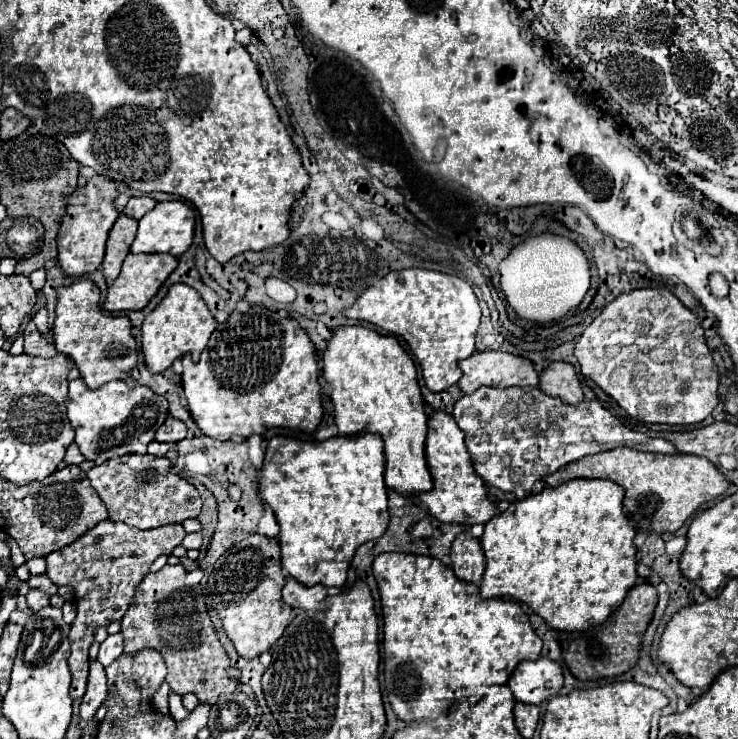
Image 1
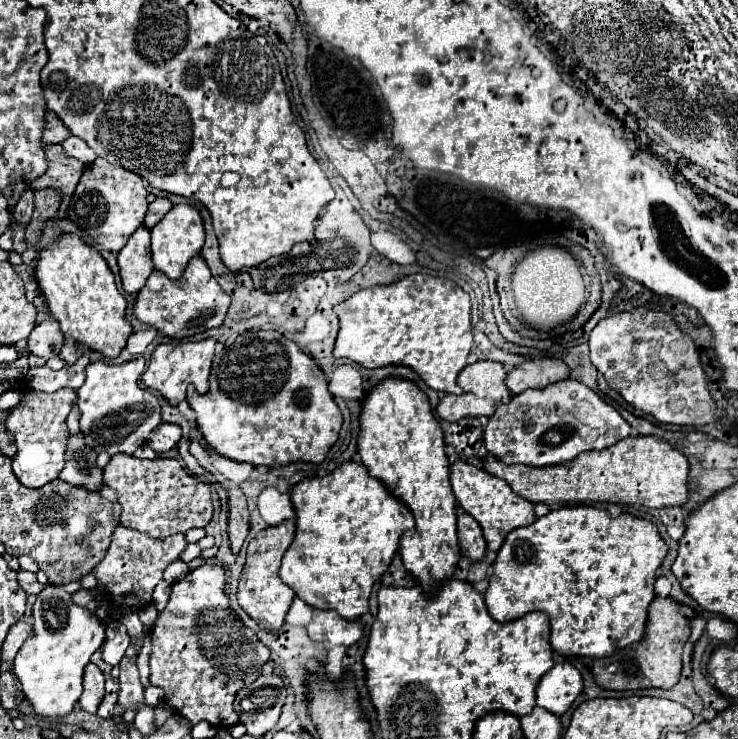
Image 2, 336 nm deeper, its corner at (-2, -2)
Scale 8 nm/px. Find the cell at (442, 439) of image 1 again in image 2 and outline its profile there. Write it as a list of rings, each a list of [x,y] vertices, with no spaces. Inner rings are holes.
[[[455,461],[451,465],[451,485],[455,491],[455,497],[459,501],[459,505],[477,519],[477,523],[483,529],[485,541],[487,541],[487,549],[489,551],[499,551],[501,543],[505,541],[505,535],[517,527],[527,527],[529,523],[533,523],[535,511],[533,511],[533,503],[529,503],[527,499],[515,495],[511,491],[511,487],[507,485],[507,481],[489,475],[487,471],[469,465],[465,461]]]

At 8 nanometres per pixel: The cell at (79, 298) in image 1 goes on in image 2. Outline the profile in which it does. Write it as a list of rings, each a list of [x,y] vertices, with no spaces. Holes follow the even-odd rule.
[[[76,234],[59,235],[59,239],[41,249],[35,265],[35,279],[51,315],[59,321],[67,339],[87,345],[109,359],[121,353],[133,327],[125,319],[127,301],[115,287],[113,273],[97,249]]]

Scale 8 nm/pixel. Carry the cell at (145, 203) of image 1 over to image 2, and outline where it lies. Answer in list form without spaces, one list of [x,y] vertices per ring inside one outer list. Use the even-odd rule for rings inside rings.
[[[157,197],[151,205],[149,205],[149,209],[147,209],[147,215],[145,215],[145,225],[151,229],[151,227],[155,227],[161,219],[163,219],[163,215],[165,213],[169,213],[169,209],[173,207],[173,203],[169,201],[169,199],[165,199],[165,197]]]

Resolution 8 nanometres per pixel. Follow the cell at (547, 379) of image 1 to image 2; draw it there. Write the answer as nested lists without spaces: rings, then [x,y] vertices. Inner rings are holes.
[[[531,359],[511,369],[505,377],[505,385],[513,395],[517,395],[525,389],[545,389],[547,385],[567,377],[569,367],[561,359]]]

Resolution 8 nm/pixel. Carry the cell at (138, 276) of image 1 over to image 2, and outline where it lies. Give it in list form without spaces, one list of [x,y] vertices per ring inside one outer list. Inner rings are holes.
[[[193,257],[179,279],[167,279],[165,273],[153,271],[147,279],[147,285],[137,293],[135,301],[135,317],[149,327],[163,331],[169,337],[185,339],[197,333],[203,333],[213,327],[221,327],[231,305],[231,297],[219,287],[215,277],[211,275],[203,257]]]

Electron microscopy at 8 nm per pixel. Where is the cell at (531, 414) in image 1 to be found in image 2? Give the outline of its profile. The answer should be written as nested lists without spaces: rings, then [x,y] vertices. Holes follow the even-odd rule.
[[[565,379],[541,391],[527,389],[513,395],[509,405],[499,405],[483,431],[483,441],[487,451],[503,463],[545,467],[571,461],[583,451],[601,451],[625,439],[629,429],[629,423],[595,391],[575,379]]]

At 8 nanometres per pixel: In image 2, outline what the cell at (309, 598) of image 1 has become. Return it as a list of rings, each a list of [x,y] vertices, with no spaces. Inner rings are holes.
[[[313,611],[313,619],[307,625],[309,637],[321,643],[325,649],[335,645],[351,647],[363,637],[363,627],[359,621],[347,621],[335,611]]]

